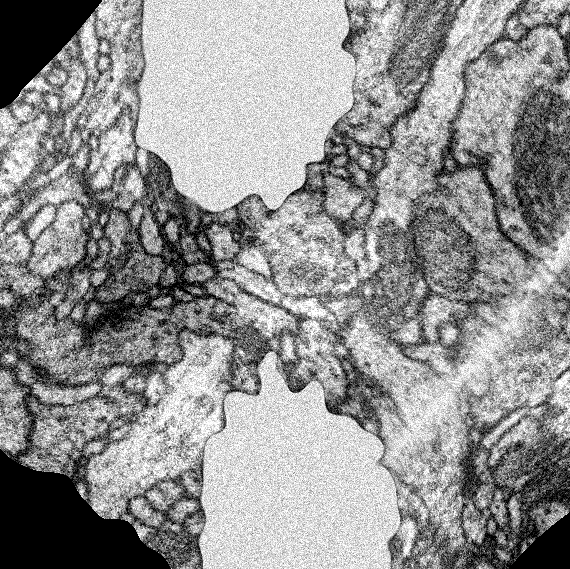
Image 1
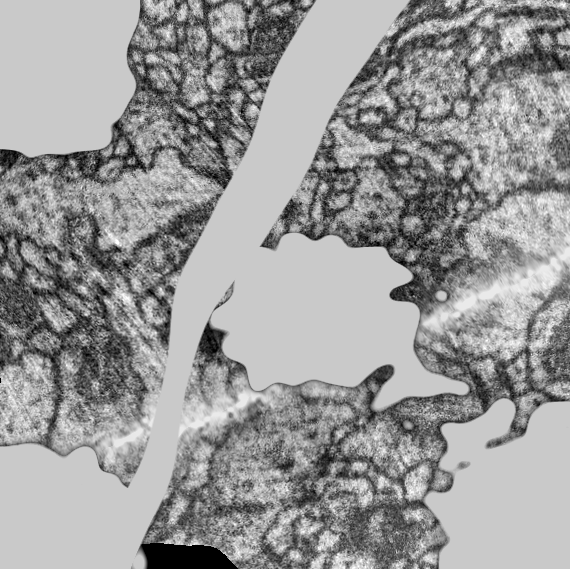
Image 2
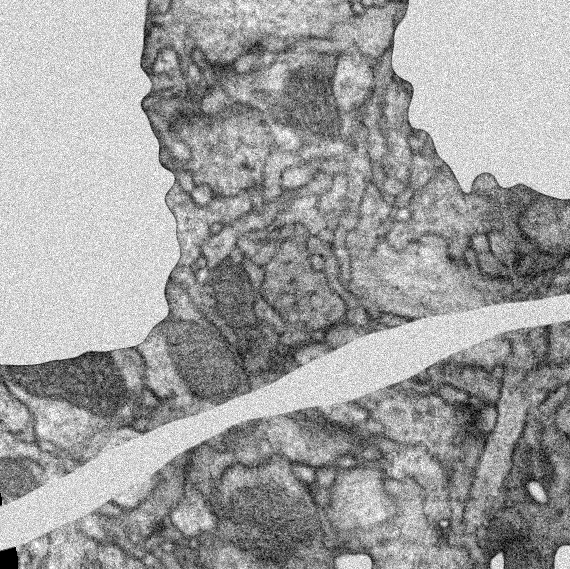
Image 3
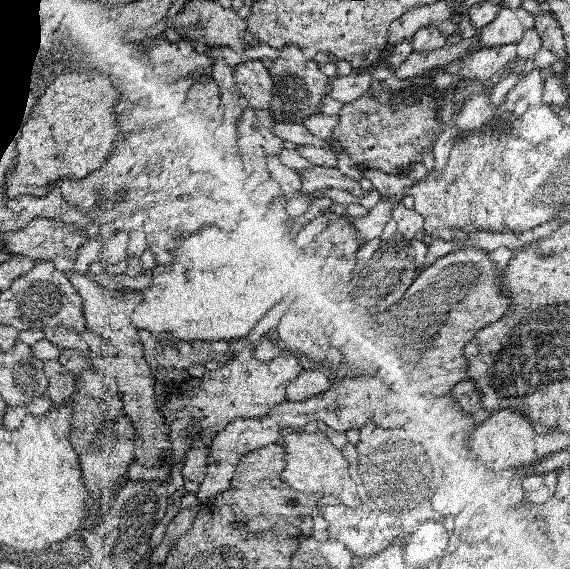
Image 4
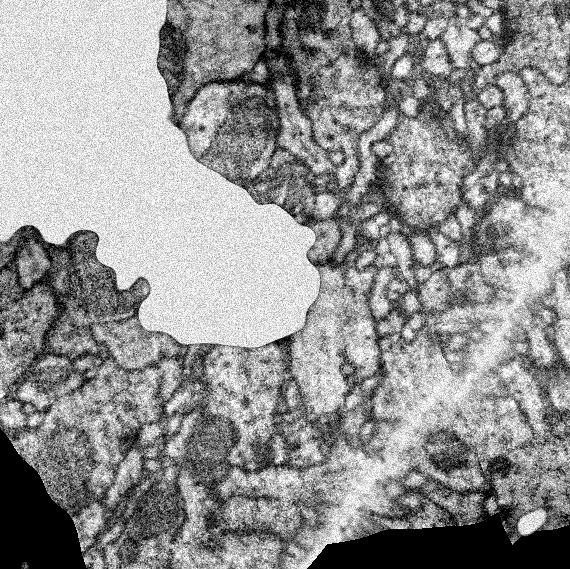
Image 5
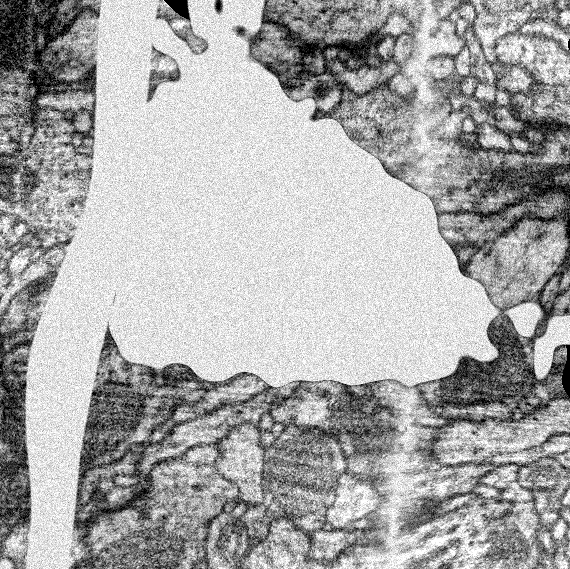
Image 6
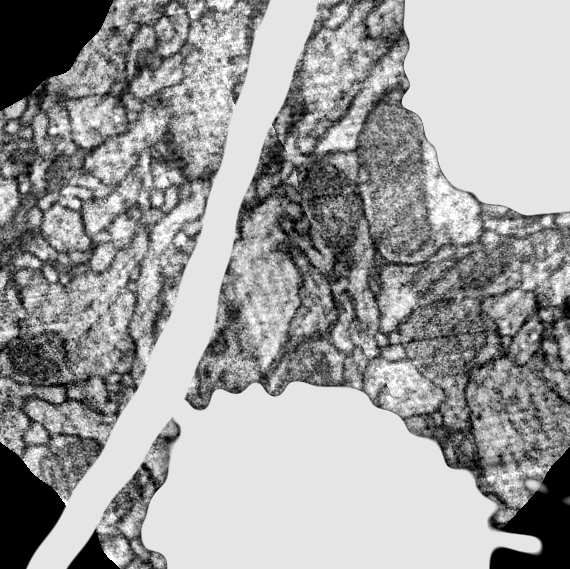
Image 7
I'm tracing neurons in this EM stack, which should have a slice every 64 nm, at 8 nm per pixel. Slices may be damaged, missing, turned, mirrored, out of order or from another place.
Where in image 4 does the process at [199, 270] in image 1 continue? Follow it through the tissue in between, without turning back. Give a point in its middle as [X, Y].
[264, 195]

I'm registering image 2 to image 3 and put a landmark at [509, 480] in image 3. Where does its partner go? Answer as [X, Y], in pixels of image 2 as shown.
[133, 382]

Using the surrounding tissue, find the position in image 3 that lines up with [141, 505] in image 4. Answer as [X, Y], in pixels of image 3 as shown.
[501, 533]

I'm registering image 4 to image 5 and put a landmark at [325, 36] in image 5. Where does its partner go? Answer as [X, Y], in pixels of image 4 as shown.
[543, 174]

